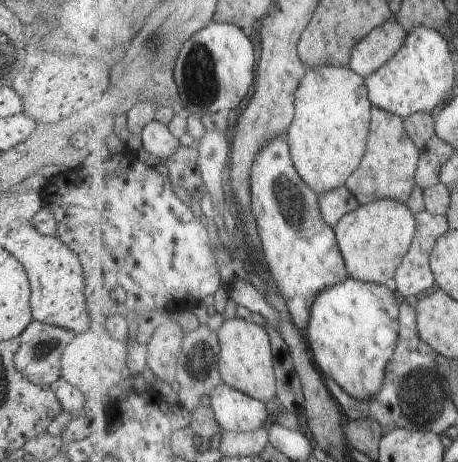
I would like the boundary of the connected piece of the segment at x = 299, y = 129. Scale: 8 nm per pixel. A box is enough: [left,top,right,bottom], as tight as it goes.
[287,65,373,194]

